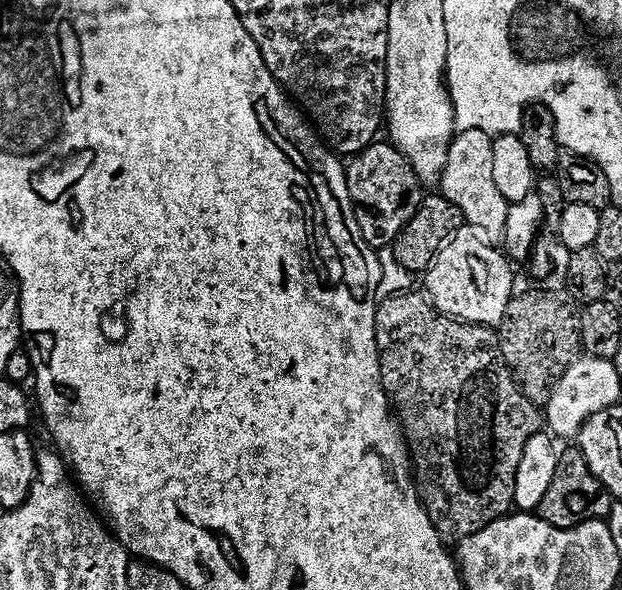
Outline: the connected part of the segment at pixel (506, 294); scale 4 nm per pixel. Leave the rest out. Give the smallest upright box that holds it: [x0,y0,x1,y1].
[425,239,516,326]

